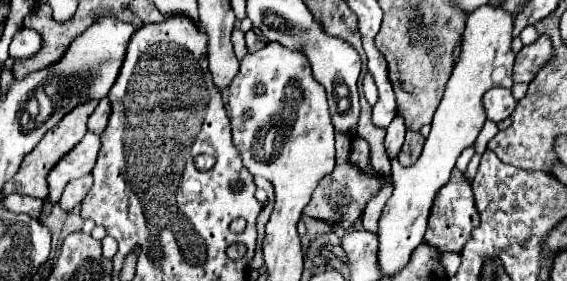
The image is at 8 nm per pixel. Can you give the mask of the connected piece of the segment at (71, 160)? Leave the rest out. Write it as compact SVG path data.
M88 131L86 137L78 143L78 147L74 147L68 155L62 157L60 163L56 163L56 167L54 167L54 171L50 171L50 179L48 179L48 187L50 187L48 199L52 203L58 203L58 197L62 195L68 181L92 173L100 145L102 145L100 135Z

